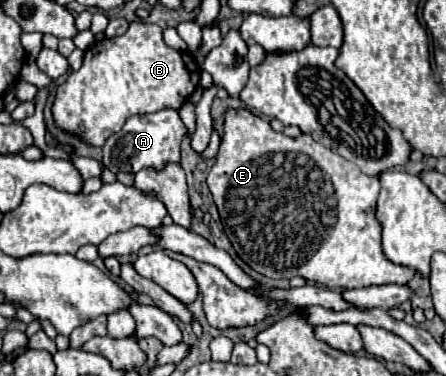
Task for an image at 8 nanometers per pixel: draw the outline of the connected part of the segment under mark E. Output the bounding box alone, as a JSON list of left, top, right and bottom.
[206,110,416,290]

